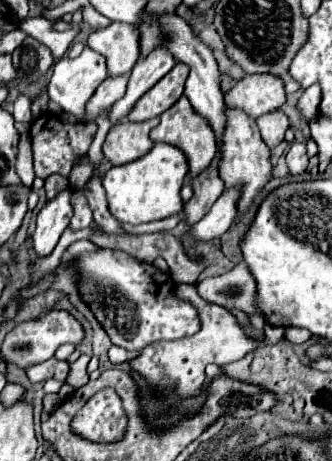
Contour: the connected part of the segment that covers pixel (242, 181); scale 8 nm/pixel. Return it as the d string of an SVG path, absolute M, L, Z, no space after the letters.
M226 108L226 116L228 116L228 124L222 136L222 160L220 160L220 178L224 180L224 190L230 188L240 188L240 198L238 198L238 218L240 220L252 206L256 194L272 180L272 162L270 162L270 150L268 146L262 142L256 120L246 116L240 110L230 110Z

